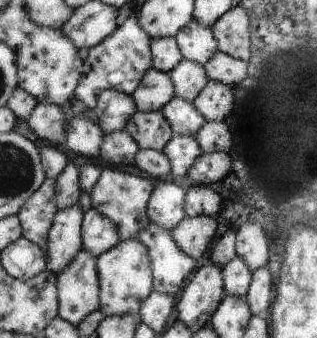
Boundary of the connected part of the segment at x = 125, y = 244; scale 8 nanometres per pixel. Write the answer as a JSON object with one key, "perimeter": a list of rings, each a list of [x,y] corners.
{"perimeter":[[[137,238],[121,240],[116,246],[97,258],[99,271],[99,309],[105,317],[138,315],[143,302],[154,290],[151,261],[147,247]]]}

